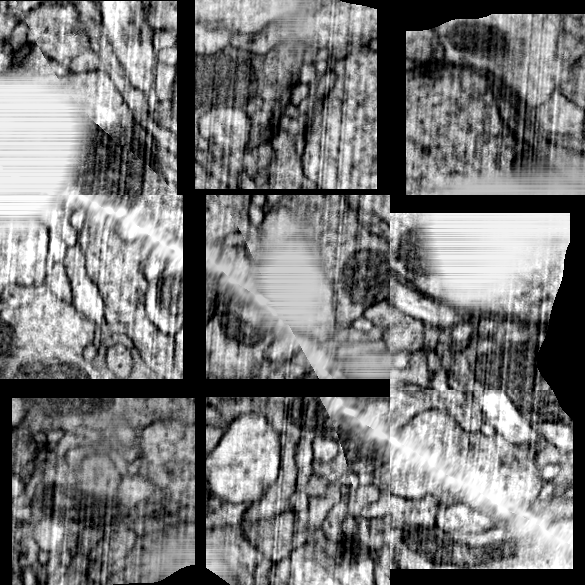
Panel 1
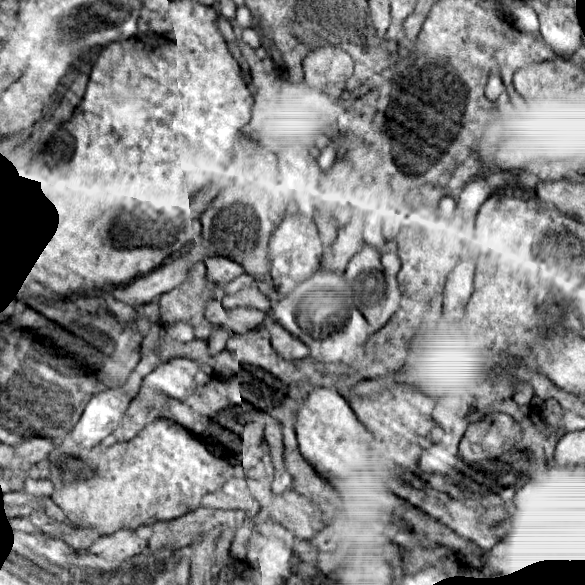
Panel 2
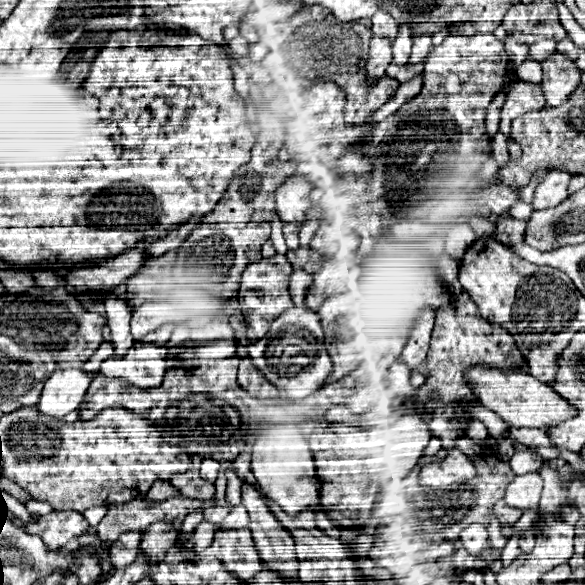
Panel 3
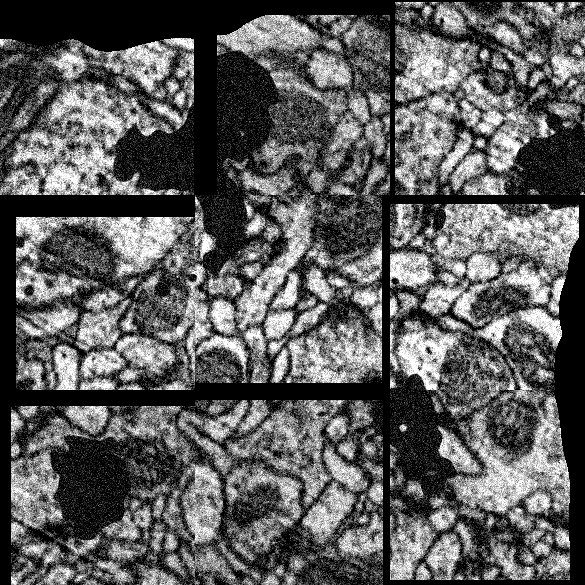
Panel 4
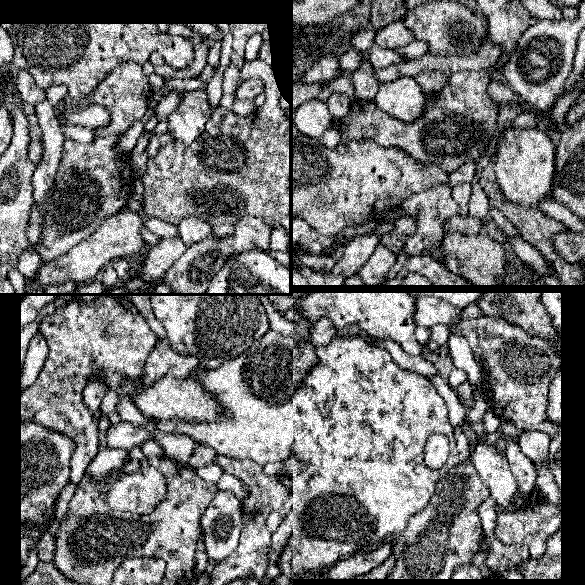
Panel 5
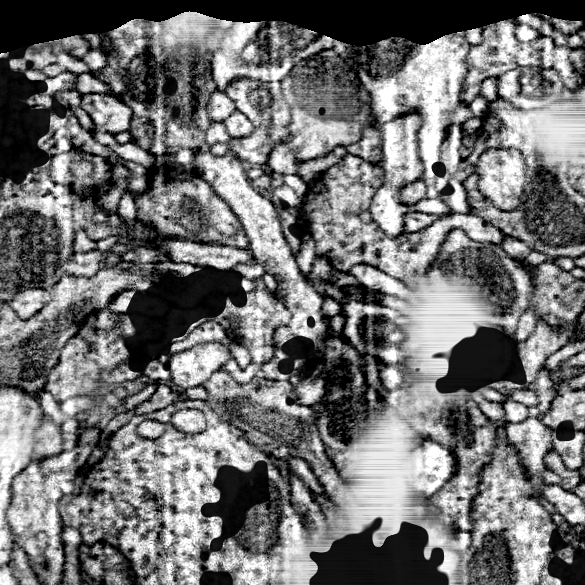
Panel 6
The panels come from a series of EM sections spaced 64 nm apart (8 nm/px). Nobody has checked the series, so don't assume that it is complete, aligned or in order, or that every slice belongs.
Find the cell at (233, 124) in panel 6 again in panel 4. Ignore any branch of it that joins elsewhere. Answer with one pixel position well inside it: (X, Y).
(439, 301)

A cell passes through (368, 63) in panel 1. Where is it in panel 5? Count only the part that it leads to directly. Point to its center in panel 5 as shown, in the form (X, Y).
(330, 473)

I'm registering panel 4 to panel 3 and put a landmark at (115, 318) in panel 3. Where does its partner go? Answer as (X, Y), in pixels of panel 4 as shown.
(63, 363)

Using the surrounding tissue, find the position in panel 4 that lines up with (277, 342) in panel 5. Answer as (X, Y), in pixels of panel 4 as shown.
(519, 394)

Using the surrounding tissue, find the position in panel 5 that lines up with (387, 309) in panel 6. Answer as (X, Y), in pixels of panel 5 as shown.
(566, 69)

